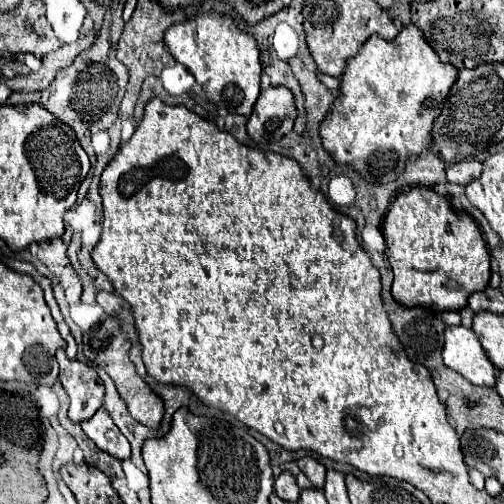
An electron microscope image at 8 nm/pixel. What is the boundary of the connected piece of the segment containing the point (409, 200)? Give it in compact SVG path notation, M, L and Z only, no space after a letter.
M410 187L398 193L384 217L382 233L394 273L392 295L398 303L426 305L440 313L460 311L472 293L488 287L490 255L476 221L464 209L454 209L434 189Z

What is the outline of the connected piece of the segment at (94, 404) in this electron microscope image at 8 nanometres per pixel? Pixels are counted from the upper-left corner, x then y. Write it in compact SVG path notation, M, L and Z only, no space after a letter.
M62 349L56 351L56 359L60 365L58 379L70 397L68 417L74 423L80 423L92 417L102 407L104 383L94 367L80 363L76 359L68 359Z

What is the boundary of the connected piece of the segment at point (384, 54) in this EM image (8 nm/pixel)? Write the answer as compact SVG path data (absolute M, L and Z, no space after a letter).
M414 23L406 25L392 41L386 41L380 35L372 35L344 69L340 97L334 101L332 111L320 127L324 149L330 151L338 163L352 165L364 179L372 183L394 181L404 171L406 157L416 157L428 145L432 145L432 125L436 121L436 113L440 113L456 77L458 69L438 59L436 51L428 45Z

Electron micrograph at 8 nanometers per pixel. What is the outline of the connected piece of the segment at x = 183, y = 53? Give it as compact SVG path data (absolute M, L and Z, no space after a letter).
M198 11L196 17L186 19L182 23L174 23L166 31L164 41L174 59L186 65L186 69L204 87L208 99L214 105L226 107L230 113L250 117L260 93L262 75L260 49L252 35L242 31L228 15L220 11Z

